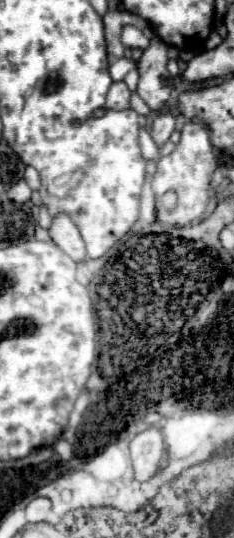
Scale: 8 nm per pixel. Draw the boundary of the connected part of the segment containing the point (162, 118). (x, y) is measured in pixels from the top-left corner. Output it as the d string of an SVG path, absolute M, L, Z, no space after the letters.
M169 112L157 116L157 120L155 120L153 126L151 126L151 138L155 140L157 148L161 148L161 146L169 140L171 132L175 130L175 124L177 124L177 120L175 120Z

